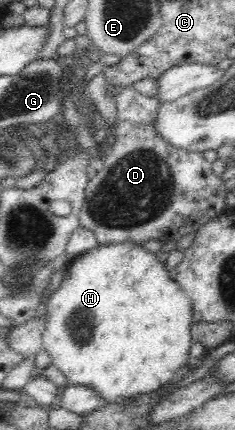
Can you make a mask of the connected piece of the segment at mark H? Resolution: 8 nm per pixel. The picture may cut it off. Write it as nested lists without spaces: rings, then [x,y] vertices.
[[[130,240],[115,244],[100,244],[95,248],[85,250],[81,254],[75,256],[67,265],[67,273],[62,279],[59,287],[49,297],[49,300],[42,304],[41,312],[46,316],[46,328],[43,331],[42,344],[44,350],[51,357],[51,365],[59,369],[68,380],[68,384],[82,384],[89,388],[94,388],[100,395],[102,400],[106,402],[123,401],[129,396],[139,396],[147,392],[158,390],[173,378],[183,374],[183,366],[188,363],[189,349],[192,342],[190,327],[193,324],[192,319],[192,301],[182,292],[180,287],[170,276],[169,271],[165,267],[165,262],[160,262],[154,252],[147,250],[144,245],[135,244]]]

